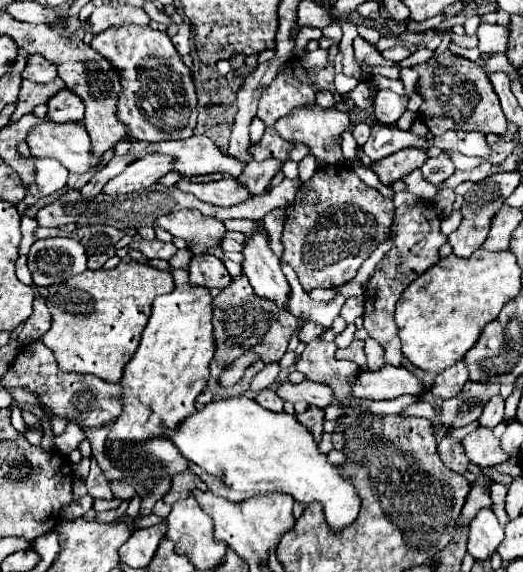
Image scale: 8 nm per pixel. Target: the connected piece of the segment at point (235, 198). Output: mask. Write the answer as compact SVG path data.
M229 177L215 181L215 183L191 183L185 179L185 181L177 183L177 187L181 191L193 193L201 201L221 205L221 207L239 205L239 203L247 201L249 197L253 197L243 183L239 183L237 179L229 179Z

